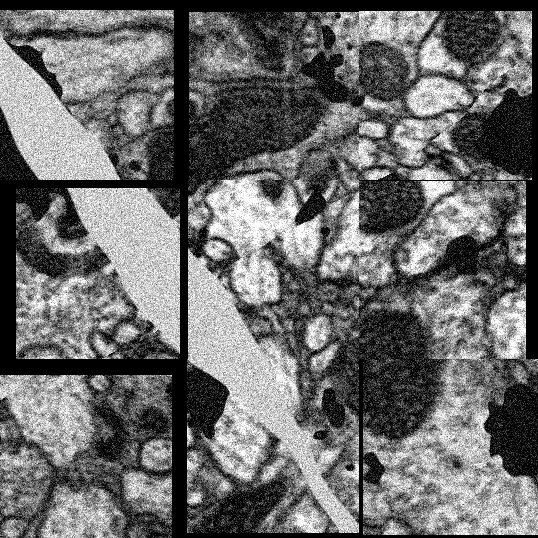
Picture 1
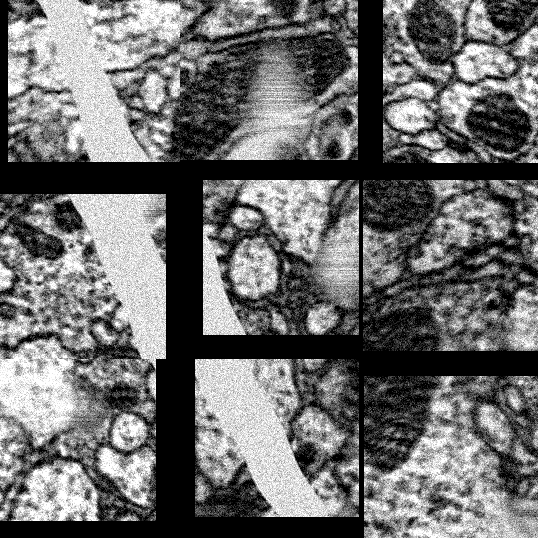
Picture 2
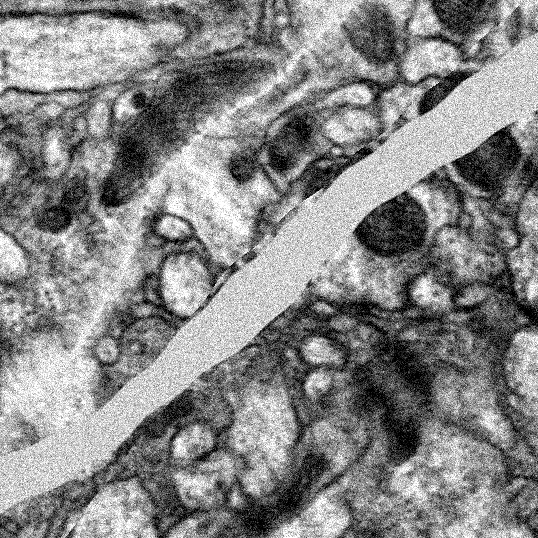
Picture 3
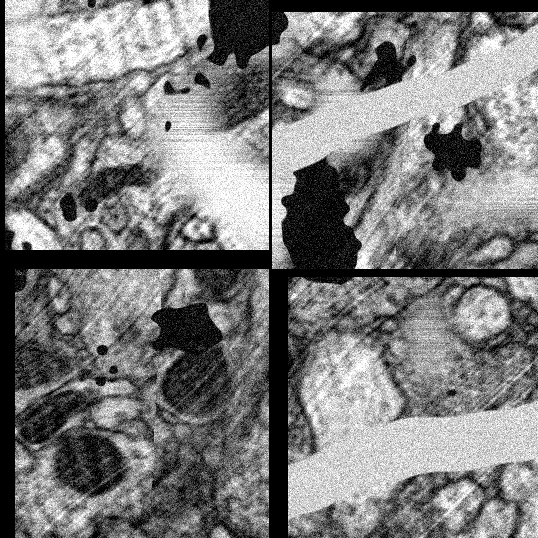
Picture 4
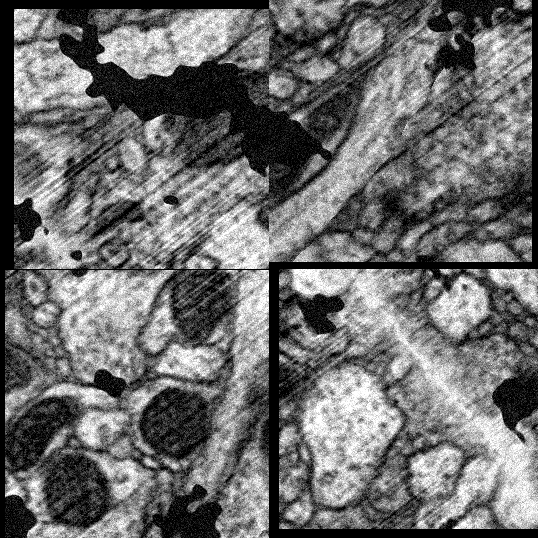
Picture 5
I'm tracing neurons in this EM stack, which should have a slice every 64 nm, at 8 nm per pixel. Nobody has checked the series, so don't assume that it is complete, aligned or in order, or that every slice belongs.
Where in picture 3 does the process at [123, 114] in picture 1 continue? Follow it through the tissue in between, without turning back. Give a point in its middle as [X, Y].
[100, 114]

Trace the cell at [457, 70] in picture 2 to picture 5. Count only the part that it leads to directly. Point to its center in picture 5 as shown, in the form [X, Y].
[194, 364]

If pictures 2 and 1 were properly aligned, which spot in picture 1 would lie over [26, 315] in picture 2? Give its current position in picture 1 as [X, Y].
[25, 332]

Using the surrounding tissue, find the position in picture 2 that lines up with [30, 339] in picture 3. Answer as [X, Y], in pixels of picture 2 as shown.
[27, 351]

